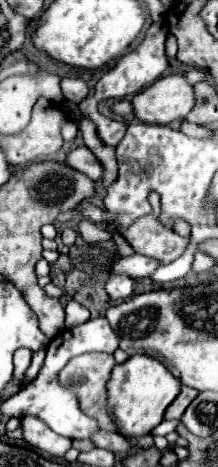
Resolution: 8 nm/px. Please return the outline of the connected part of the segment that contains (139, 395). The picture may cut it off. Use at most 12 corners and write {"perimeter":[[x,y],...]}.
{"perimeter":[[156,358],[114,366],[106,410],[124,438],[164,420],[180,382]]}

